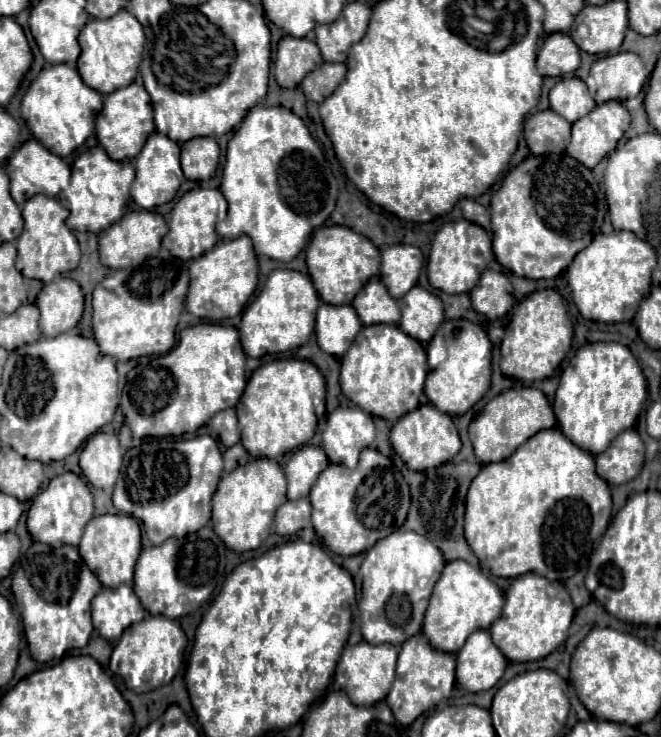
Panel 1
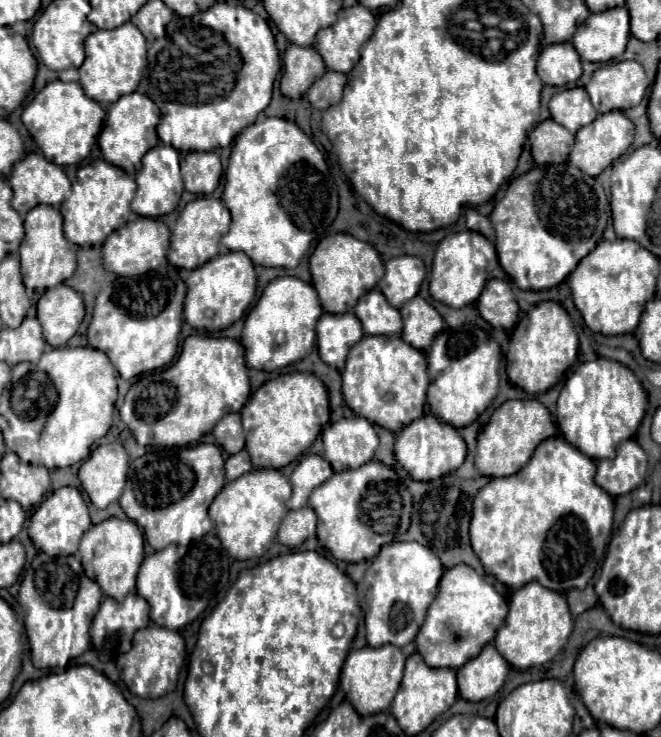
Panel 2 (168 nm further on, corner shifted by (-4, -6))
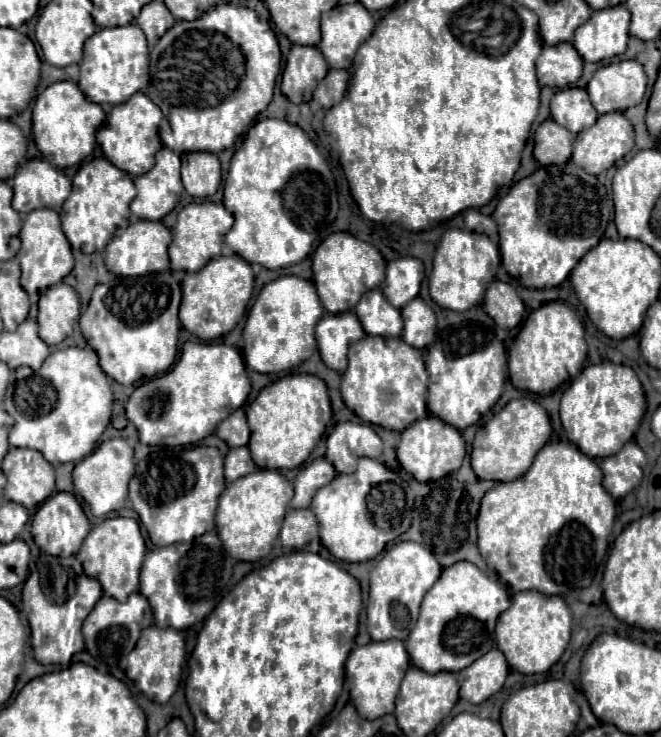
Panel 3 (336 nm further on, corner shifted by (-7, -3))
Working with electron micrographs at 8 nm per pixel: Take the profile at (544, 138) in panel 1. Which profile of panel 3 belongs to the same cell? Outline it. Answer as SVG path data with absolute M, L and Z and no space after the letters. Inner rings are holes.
M549 118L535 130L533 156L543 166L551 166L551 164L561 166L571 158L573 140L575 136L567 128L559 126Z

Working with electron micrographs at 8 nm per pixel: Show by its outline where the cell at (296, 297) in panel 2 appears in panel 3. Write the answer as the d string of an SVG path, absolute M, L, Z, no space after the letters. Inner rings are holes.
M281 276L263 286L247 314L243 328L243 358L249 370L277 374L309 360L315 350L315 324L323 316L323 306L313 282L299 276Z

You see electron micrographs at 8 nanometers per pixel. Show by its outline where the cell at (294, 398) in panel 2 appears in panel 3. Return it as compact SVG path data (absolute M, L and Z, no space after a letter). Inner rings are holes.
M311 374L285 376L265 386L247 410L247 424L251 428L251 458L259 468L297 468L309 458L331 420L331 402L321 378Z

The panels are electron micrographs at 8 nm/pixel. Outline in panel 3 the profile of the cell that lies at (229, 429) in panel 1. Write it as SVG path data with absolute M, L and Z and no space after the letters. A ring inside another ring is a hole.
M239 408L235 412L231 412L231 416L227 416L215 432L221 440L225 440L231 448L237 446L247 446L249 442L249 426L245 420L245 412Z

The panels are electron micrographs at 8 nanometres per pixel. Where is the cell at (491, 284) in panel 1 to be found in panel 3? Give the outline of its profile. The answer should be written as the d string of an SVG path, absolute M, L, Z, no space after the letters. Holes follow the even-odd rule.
M495 280L485 292L485 312L499 328L515 328L523 318L525 304L511 284Z

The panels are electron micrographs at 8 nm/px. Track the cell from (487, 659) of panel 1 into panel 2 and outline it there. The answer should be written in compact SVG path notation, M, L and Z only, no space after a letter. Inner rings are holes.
M492 643L484 645L480 655L470 659L458 673L458 693L468 701L482 701L498 693L510 671L506 659L496 651Z

